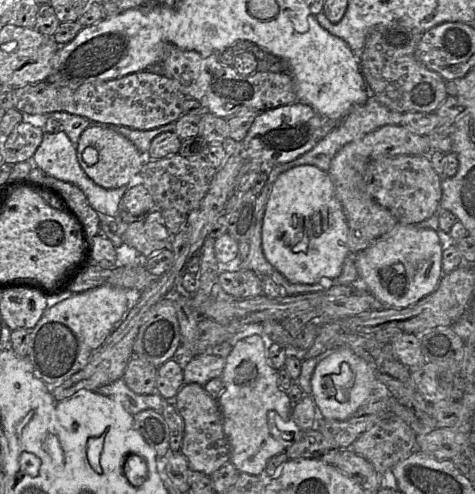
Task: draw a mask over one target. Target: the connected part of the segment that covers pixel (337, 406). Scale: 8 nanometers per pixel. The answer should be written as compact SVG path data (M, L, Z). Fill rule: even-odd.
M349 348L331 350L315 367L311 394L319 418L344 421L350 418L374 394L377 380L370 365Z

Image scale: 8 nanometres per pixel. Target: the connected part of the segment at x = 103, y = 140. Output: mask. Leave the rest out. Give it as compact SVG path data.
M102 126L87 127L76 144L77 158L85 174L106 189L130 186L139 180L144 163L149 160L123 135Z

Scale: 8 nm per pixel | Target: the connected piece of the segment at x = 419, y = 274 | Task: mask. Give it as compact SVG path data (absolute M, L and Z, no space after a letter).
M397 223L385 236L357 254L359 281L385 307L403 309L421 301L439 284L442 241L431 229Z

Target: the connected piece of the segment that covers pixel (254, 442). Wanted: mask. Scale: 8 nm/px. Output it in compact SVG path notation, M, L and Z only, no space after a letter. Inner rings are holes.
M260 335L245 337L233 345L220 378L223 390L217 402L229 445L229 461L239 473L263 476L269 459L297 441L300 429L291 417L290 400L278 386L277 370L267 359L266 342Z

